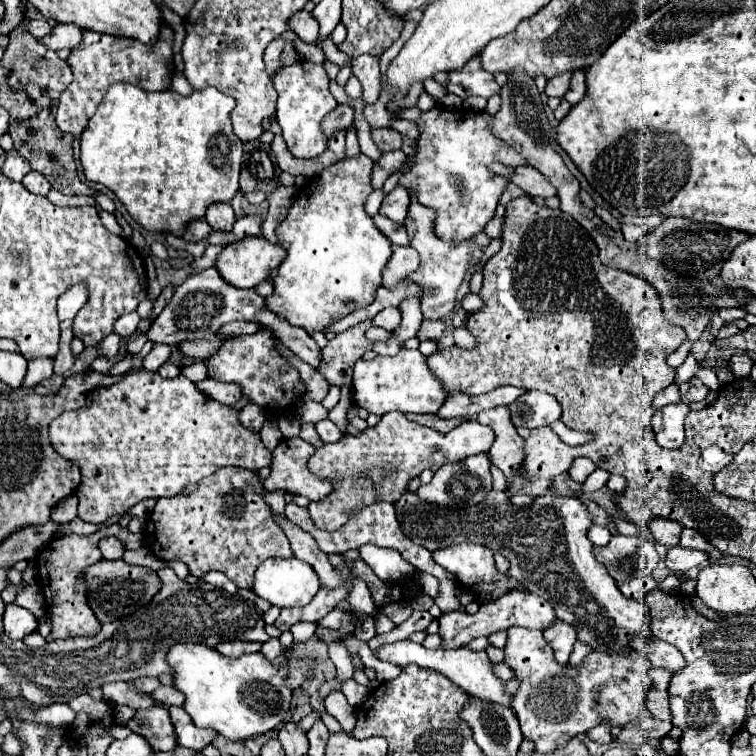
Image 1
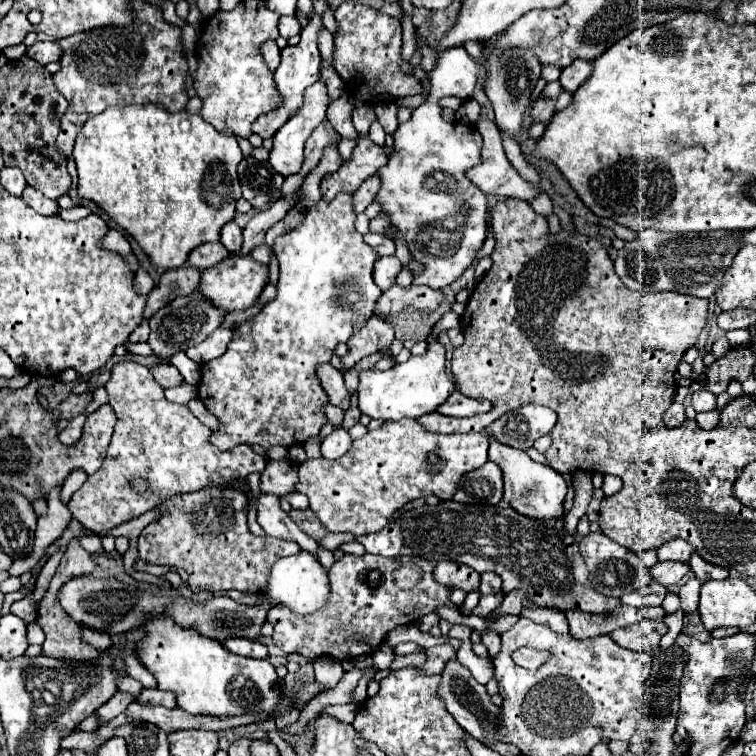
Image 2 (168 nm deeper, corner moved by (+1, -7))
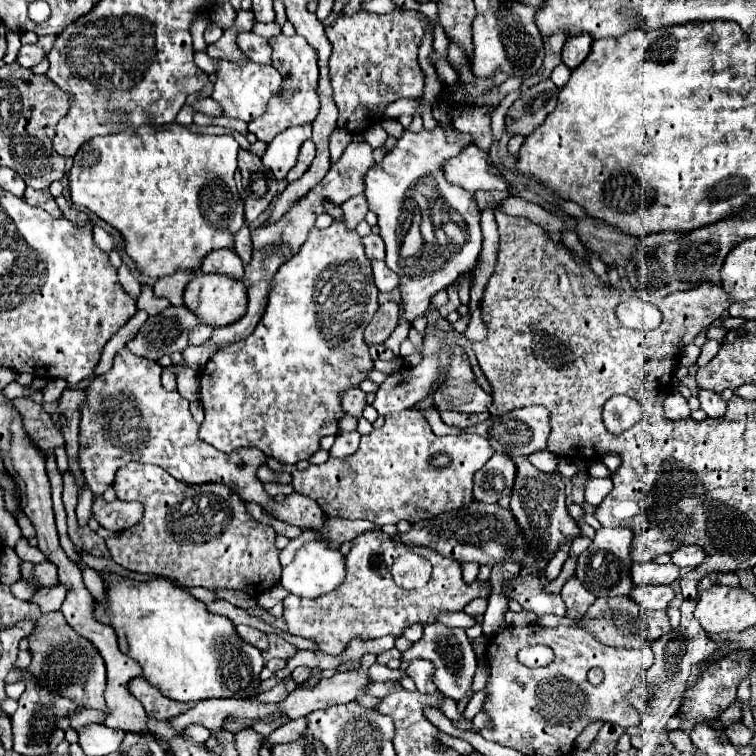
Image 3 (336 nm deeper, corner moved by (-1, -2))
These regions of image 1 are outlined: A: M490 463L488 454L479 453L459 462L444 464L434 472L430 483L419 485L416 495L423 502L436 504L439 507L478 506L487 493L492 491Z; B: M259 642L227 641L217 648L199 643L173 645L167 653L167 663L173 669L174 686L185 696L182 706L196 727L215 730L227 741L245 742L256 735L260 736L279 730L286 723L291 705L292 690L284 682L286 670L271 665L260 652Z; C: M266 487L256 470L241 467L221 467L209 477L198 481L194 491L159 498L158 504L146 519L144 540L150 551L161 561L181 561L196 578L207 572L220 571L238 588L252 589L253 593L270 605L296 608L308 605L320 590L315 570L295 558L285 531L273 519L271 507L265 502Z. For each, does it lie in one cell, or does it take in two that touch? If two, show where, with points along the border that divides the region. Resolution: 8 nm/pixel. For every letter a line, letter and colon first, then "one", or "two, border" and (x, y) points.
A: one
B: two, border (215, 649), (224, 656), (232, 658), (251, 652), (259, 652)
C: two, border (293, 556), (290, 558), (265, 558), (254, 571), (252, 588)

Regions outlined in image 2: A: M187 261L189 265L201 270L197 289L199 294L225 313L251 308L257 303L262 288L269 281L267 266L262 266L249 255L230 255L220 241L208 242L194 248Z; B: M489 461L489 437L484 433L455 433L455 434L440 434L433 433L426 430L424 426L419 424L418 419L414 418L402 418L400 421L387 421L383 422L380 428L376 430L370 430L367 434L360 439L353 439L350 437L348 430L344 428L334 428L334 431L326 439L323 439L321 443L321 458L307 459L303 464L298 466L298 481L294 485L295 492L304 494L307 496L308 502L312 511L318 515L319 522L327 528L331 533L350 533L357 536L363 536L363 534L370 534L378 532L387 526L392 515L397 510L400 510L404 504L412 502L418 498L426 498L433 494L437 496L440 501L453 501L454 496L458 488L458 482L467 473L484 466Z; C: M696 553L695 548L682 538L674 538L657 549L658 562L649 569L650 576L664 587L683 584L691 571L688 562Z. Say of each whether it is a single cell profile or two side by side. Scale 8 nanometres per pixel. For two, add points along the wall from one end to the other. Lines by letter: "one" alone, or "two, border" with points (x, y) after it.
A: two, border (230, 256), (215, 264), (201, 271)
B: two, border (353, 439), (349, 448), (339, 457), (335, 459), (321, 457)
C: two, border (659, 561), (683, 561), (687, 564)

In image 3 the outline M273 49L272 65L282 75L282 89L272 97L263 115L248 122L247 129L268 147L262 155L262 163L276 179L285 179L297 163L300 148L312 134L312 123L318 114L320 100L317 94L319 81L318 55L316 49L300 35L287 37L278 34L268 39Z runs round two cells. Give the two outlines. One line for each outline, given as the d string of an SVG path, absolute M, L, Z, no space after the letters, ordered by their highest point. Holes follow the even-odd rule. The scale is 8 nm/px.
M278 34L268 39L273 49L272 65L282 75L282 89L272 97L263 115L248 122L247 129L254 133L258 140L269 144L278 133L296 125L312 124L318 114L320 100L317 94L319 81L318 55L316 49L300 35L287 37Z
M296 125L278 133L262 155L262 163L276 179L285 179L297 163L300 148L312 134L312 125Z

